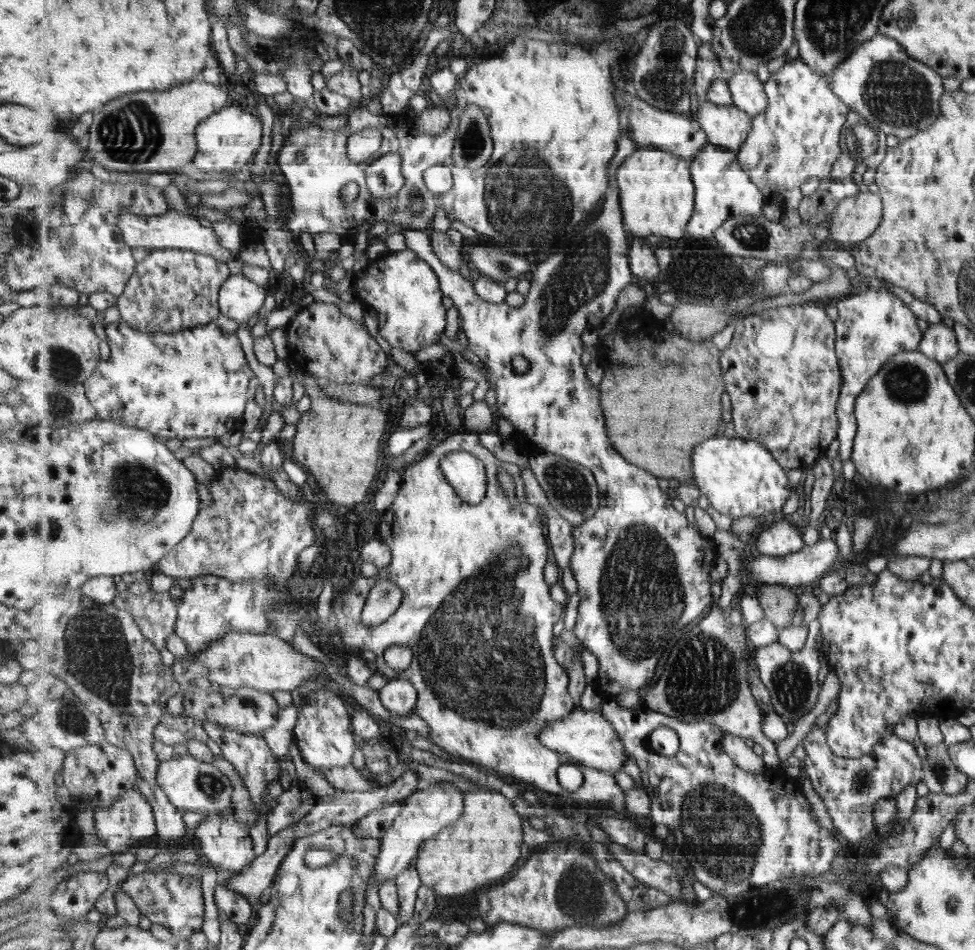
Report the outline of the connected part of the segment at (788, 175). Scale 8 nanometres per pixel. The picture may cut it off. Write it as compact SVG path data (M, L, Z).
M800 56L787 60L770 76L765 86L770 106L763 114L753 118L751 134L738 154L739 164L751 175L751 180L762 189L766 200L775 202L781 211L799 211L803 201L801 186L811 176L820 179L829 178L839 156L843 154L841 132L849 118L850 108L835 94L829 76L815 71Z

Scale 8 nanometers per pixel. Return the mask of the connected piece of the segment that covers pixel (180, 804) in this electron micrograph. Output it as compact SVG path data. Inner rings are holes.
M190 753L161 762L158 781L159 786L167 793L169 801L183 814L187 812L213 814L228 811L231 807L233 788L228 778L213 764L197 760Z

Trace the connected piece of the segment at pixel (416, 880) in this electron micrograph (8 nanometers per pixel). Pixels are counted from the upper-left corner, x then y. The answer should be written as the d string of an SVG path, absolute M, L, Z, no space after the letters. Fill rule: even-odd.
M412 866L399 874L395 882L398 887L399 902L401 902L401 909L399 909L399 916L397 916L398 921L401 926L407 925L412 923L415 900L417 900L422 881L419 872Z

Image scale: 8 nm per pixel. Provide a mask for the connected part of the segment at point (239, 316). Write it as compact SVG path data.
M243 272L230 275L229 279L223 283L220 292L220 307L223 315L233 319L238 323L246 323L255 314L261 314L263 302L265 302L265 287L255 284L249 280Z

